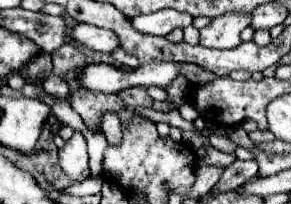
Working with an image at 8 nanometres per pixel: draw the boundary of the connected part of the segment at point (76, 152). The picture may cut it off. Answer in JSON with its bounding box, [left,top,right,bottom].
[59,132,89,180]

